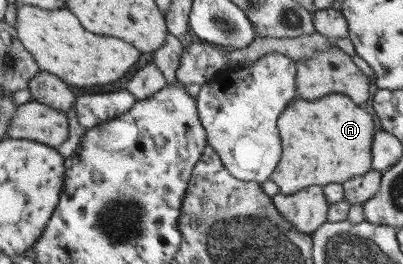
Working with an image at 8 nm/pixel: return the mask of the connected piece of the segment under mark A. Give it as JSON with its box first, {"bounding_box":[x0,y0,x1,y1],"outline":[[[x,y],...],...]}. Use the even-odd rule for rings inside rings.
{"bounding_box":[269,93,374,195],"outline":[[[331,93],[314,101],[306,101],[296,97],[291,103],[288,104],[288,106],[286,106],[286,108],[284,108],[284,110],[282,110],[282,113],[278,115],[278,118],[276,119],[276,128],[279,132],[281,140],[281,153],[279,158],[280,160],[276,164],[275,171],[270,174],[269,180],[276,184],[280,194],[291,195],[292,193],[298,192],[299,190],[312,185],[323,187],[328,183],[342,184],[344,181],[350,180],[350,178],[353,178],[354,176],[362,176],[362,174],[366,174],[366,172],[371,169],[371,136],[374,132],[374,122],[372,121],[372,116],[365,112],[363,106],[353,104],[352,100],[349,100],[344,95]]]}

